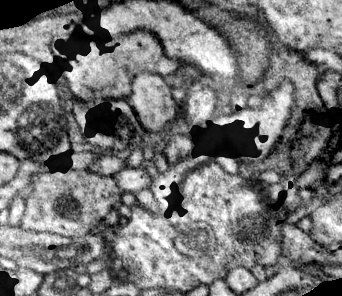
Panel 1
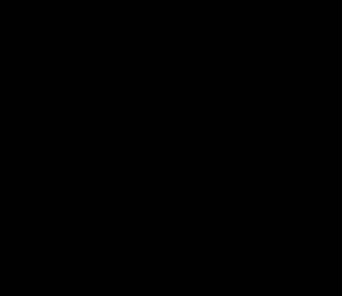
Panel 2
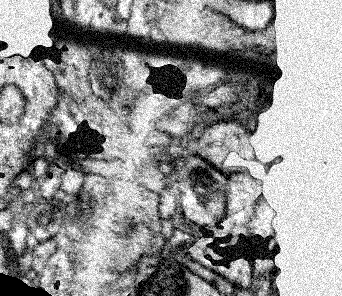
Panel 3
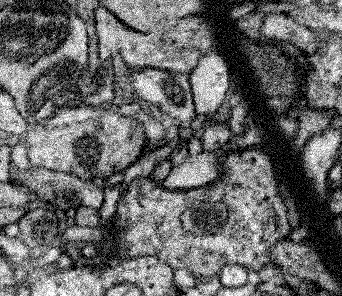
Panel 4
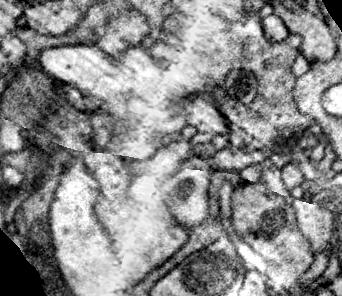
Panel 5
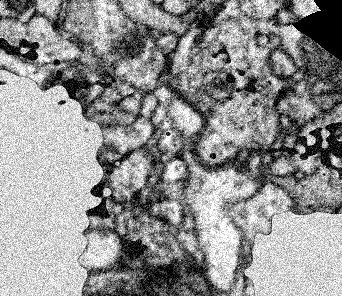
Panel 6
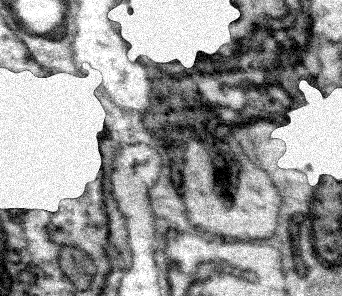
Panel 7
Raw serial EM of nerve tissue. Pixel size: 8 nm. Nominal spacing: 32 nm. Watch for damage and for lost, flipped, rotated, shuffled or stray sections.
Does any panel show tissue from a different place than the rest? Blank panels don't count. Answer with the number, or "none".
7

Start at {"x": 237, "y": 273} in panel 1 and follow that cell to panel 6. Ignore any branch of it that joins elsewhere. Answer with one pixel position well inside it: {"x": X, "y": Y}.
{"x": 281, "y": 64}

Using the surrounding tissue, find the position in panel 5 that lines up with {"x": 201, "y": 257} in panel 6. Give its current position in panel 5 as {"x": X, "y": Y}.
{"x": 62, "y": 83}

